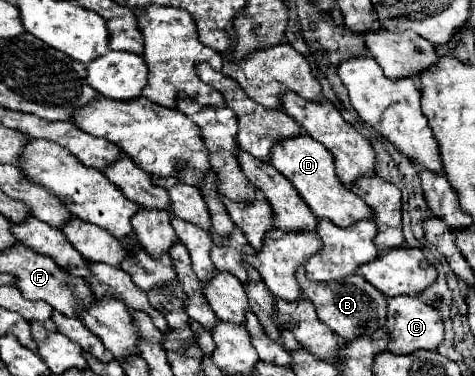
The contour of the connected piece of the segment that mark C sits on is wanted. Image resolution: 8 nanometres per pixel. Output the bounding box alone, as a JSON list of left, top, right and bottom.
[387,297,443,355]

